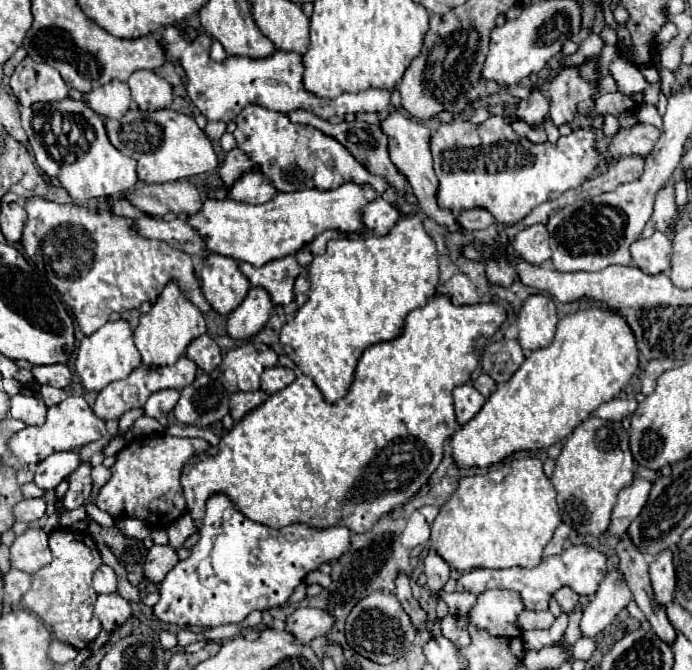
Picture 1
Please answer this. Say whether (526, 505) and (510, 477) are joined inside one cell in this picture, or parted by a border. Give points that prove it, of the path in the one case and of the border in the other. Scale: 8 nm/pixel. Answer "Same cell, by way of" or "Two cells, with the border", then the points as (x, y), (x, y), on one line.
Same cell, by way of (517, 494)

